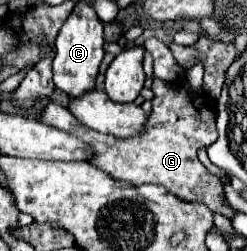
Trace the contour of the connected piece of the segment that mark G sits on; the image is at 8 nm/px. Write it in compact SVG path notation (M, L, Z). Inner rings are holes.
M155 80L151 90L155 92L153 108L147 118L145 130L139 136L131 138L117 138L107 136L101 132L95 132L83 124L63 106L59 106L53 100L47 100L47 104L41 110L41 120L47 122L53 128L65 130L83 142L91 146L91 160L89 164L95 164L95 168L107 172L115 180L123 180L129 184L161 184L169 192L175 192L183 200L197 200L201 204L207 204L207 208L225 214L231 218L231 210L223 206L223 186L217 176L213 176L197 158L197 150L203 146L211 146L217 140L215 130L215 114L209 108L209 100L205 94L195 94L189 90L185 82L171 82L169 86L163 80Z

